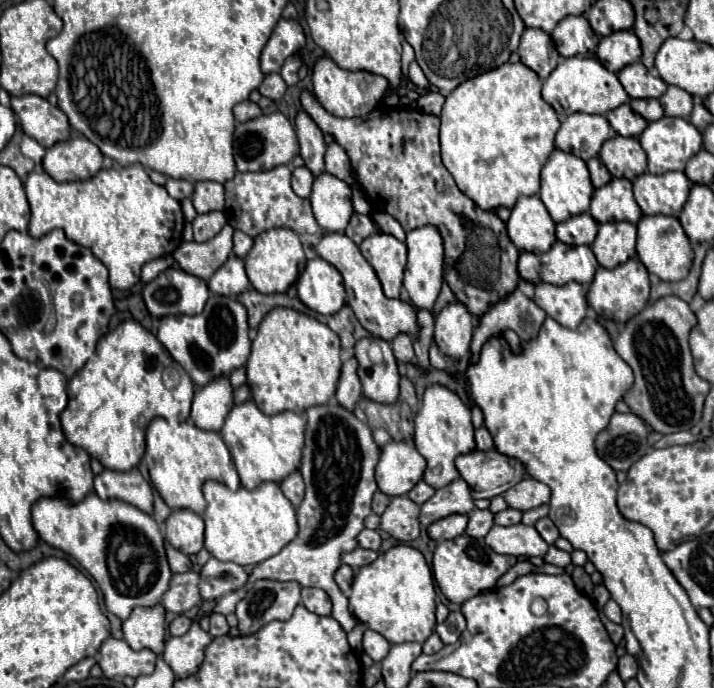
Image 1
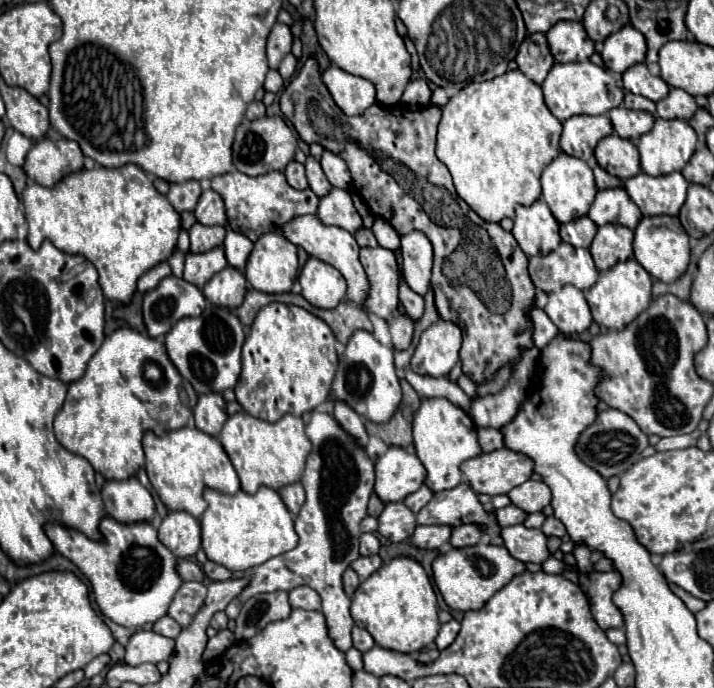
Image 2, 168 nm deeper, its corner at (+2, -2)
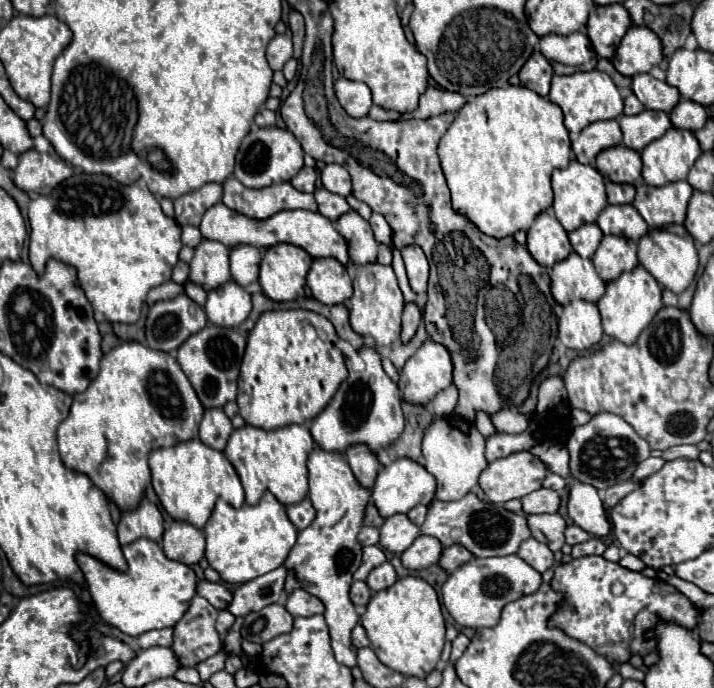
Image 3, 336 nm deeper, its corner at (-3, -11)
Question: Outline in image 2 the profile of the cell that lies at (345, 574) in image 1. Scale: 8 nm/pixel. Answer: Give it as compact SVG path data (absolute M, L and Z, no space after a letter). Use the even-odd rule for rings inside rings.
M346 569L344 571L344 591L346 591L346 595L352 597L354 591L358 589L358 585L360 585L360 577L356 575L356 571L354 569Z

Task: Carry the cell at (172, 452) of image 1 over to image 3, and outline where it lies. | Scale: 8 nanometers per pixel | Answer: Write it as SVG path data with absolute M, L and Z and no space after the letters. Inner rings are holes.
M187 440L179 442L171 448L159 448L149 454L149 468L153 474L153 488L159 496L163 508L169 512L171 518L189 522L197 528L205 528L217 498L221 498L227 490L231 490L229 504L233 508L243 506L245 494L241 480L227 460L227 456L215 448L209 448L201 440Z

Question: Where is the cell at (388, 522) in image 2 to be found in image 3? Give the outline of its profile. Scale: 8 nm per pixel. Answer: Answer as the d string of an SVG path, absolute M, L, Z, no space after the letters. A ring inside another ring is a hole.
M395 514L385 520L381 526L381 546L387 548L389 552L403 554L413 540L419 536L419 526L415 526L407 514Z

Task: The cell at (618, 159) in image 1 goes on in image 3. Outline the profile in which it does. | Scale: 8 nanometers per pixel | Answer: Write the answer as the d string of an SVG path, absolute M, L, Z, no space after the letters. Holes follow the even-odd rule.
M613 146L599 152L595 168L611 182L635 184L641 178L641 156L631 148Z

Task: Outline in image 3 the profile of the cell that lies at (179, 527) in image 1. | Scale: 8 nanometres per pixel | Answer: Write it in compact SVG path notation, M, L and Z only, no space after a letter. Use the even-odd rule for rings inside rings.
M173 522L163 534L161 548L167 558L191 566L197 564L205 554L205 536L193 524Z

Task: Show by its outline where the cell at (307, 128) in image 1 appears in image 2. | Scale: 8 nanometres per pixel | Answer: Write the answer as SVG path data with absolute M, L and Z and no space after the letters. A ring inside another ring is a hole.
M308 157L304 165L306 165L306 175L308 175L308 185L310 185L310 189L312 189L318 197L328 195L330 189L332 189L332 185L328 183L328 179L326 179L320 163L318 163L314 157Z

